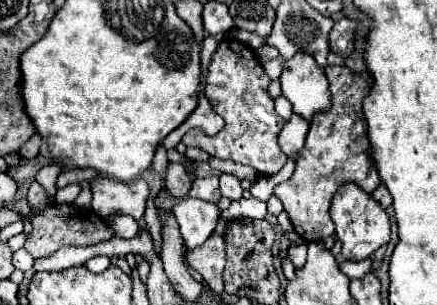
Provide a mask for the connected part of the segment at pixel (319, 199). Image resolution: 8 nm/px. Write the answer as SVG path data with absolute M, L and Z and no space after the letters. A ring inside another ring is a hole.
M328 66L326 76L330 80L332 106L322 114L314 114L306 144L296 158L296 170L292 178L278 184L274 190L274 194L282 200L296 234L306 242L316 242L334 235L335 226L328 210L336 190L342 184L354 182L368 194L372 194L372 190L376 190L380 184L378 170L374 168L374 160L370 156L366 120L362 116L362 100L366 98L370 84L348 66ZM360 86L364 86L362 92L356 90Z

